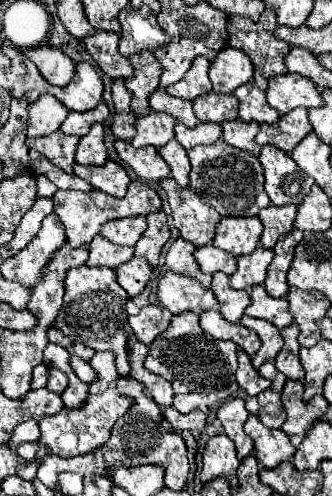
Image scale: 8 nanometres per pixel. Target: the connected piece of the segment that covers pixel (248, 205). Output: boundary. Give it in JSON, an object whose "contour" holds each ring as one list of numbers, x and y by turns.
{"contour":[[219,140,211,146,195,146,189,150,189,160,193,190,203,196,221,216,257,216,261,208,271,204,263,190,263,168,253,154]]}

